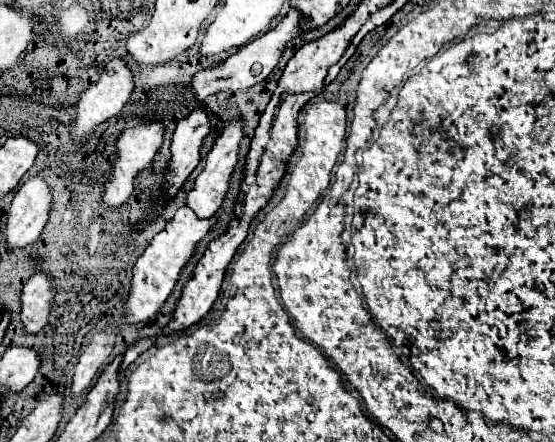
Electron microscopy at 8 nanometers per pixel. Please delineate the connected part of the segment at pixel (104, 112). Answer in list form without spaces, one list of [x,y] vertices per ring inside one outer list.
[[[113,59],[113,61],[105,67],[105,71],[101,73],[101,79],[99,79],[97,83],[93,83],[87,91],[83,91],[83,93],[79,95],[79,101],[77,101],[77,105],[75,105],[77,117],[75,117],[73,125],[69,127],[69,131],[71,131],[73,139],[81,145],[81,141],[83,141],[85,133],[93,131],[97,125],[105,123],[109,117],[119,115],[119,113],[121,113],[121,109],[129,103],[129,97],[131,97],[133,87],[135,87],[133,73],[131,73],[131,69],[127,67],[125,59]]]

